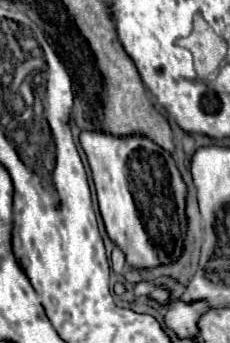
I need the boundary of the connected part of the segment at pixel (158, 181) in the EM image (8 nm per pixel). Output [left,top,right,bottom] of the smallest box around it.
[80,131,188,269]

